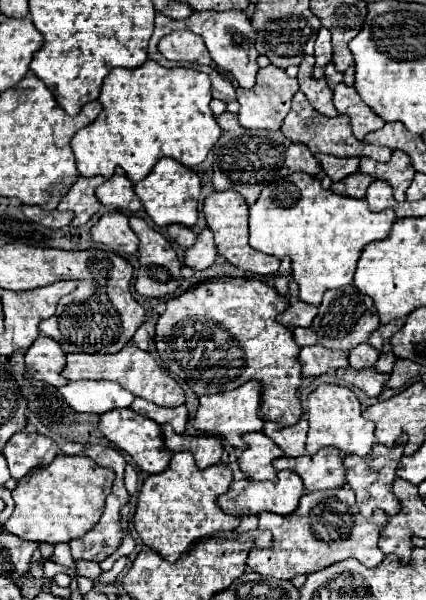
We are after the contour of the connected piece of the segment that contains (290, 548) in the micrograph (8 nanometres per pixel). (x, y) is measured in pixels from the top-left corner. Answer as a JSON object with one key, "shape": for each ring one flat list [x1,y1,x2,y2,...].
{"shape":[[340,488,336,490,322,490,322,492,310,492,302,496,298,508,294,514,278,516,270,512,262,512,258,516,260,528,266,528,272,532,272,546,270,548,254,548,248,554,248,566,262,574,262,576,274,576,282,580,292,580,296,574,310,574,318,572,334,562,346,560,346,558,356,558,362,564,374,568,378,562,382,562,384,554,378,548,378,534,386,526,388,516,378,510,372,514,370,520,360,518,360,514,352,512,354,524,348,532,342,534,342,518,340,516,340,506,354,506,354,492,350,488]]}

